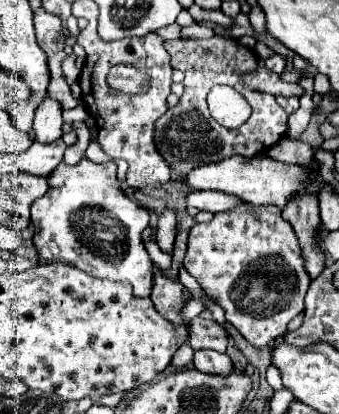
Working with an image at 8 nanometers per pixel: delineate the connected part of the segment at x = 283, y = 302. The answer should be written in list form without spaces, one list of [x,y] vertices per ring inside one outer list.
[[[240,203],[240,207],[232,211],[214,213],[208,225],[194,225],[188,233],[184,269],[202,285],[206,295],[216,299],[226,311],[226,321],[254,347],[266,347],[272,339],[286,333],[288,323],[304,311],[304,295],[312,281],[308,279],[308,271],[304,271],[304,259],[300,259],[296,233],[288,227],[288,221],[282,219],[280,207],[254,207],[252,203]]]

